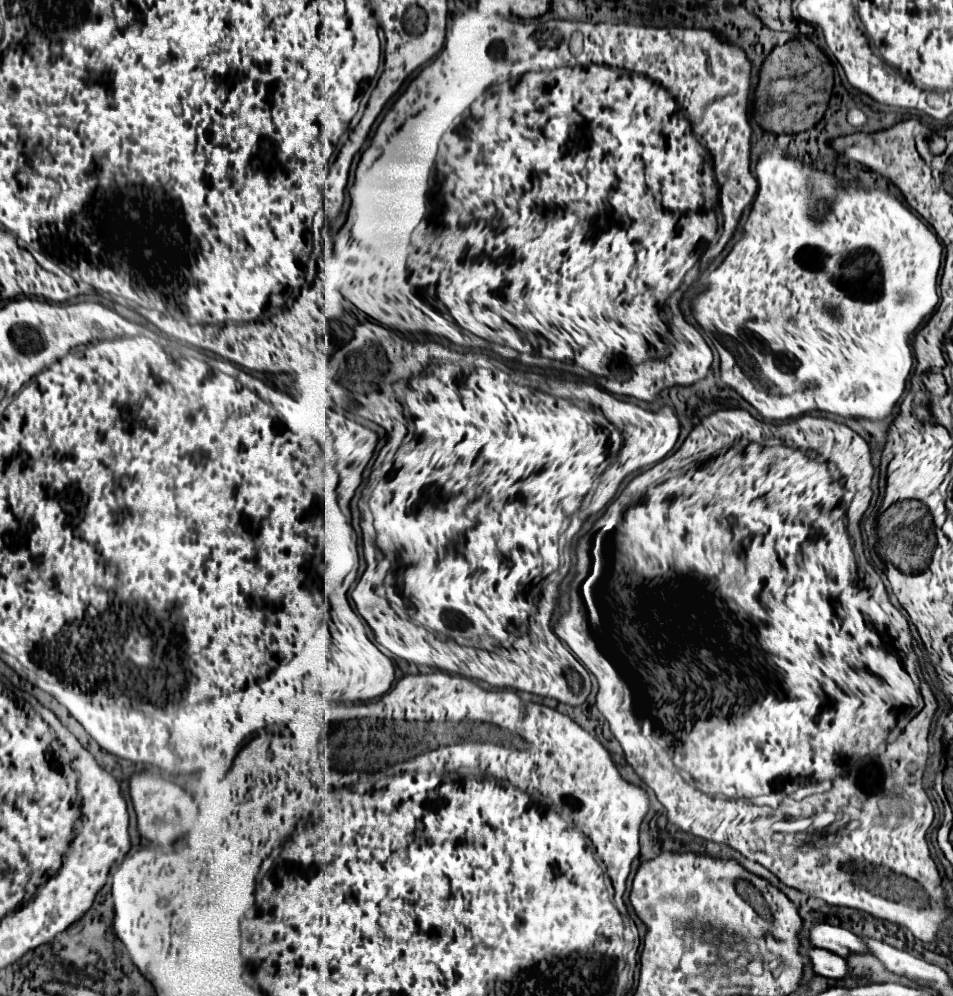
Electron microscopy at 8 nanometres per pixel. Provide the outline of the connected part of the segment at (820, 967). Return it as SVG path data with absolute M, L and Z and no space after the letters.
M812 948L808 952L812 964L814 964L814 970L820 974L820 976L826 976L826 978L834 978L834 980L840 980L848 974L848 962L842 958L842 956L836 956L834 952L826 952L826 950L820 950L820 948Z

